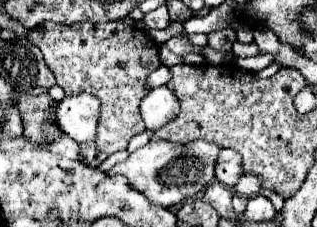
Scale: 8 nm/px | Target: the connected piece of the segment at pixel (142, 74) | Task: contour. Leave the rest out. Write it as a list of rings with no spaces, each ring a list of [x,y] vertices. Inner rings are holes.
[[[40,23],[28,35],[44,55],[50,71],[56,77],[56,83],[66,91],[74,93],[92,93],[100,99],[100,123],[96,145],[98,151],[112,155],[128,147],[128,141],[146,131],[140,117],[140,101],[146,95],[148,75],[160,67],[158,43],[150,37],[144,27],[134,23]]]

